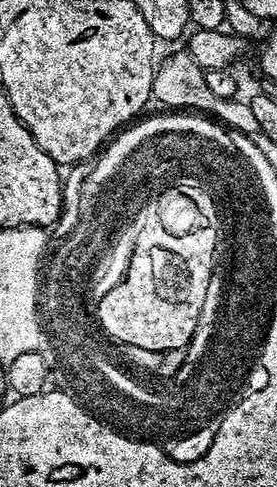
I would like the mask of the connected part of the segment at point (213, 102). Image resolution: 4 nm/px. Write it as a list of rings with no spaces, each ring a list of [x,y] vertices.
[[[181,49],[174,55],[167,56],[162,63],[160,60],[156,64],[153,72],[152,98],[158,99],[165,106],[165,109],[187,109],[183,107],[190,107],[188,109],[190,112],[204,113],[206,116],[216,117],[225,127],[232,128],[234,131],[239,131],[250,137],[260,136],[259,124],[255,121],[248,102],[242,101],[240,103],[240,98],[237,97],[232,99],[215,97],[215,93],[211,93],[211,89],[207,89],[205,72],[189,56],[188,50]]]

